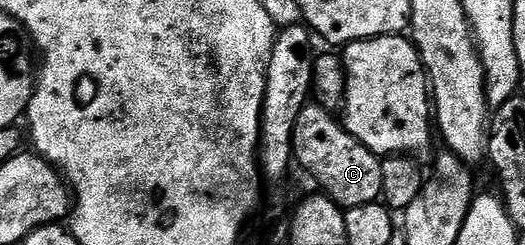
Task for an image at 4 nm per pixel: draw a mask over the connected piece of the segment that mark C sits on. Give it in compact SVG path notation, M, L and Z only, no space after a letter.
M307 103L296 119L294 132L294 155L297 164L302 164L322 184L321 192L330 197L343 210L378 201L382 195L382 161L377 153L368 151L346 130L333 112L317 103Z

